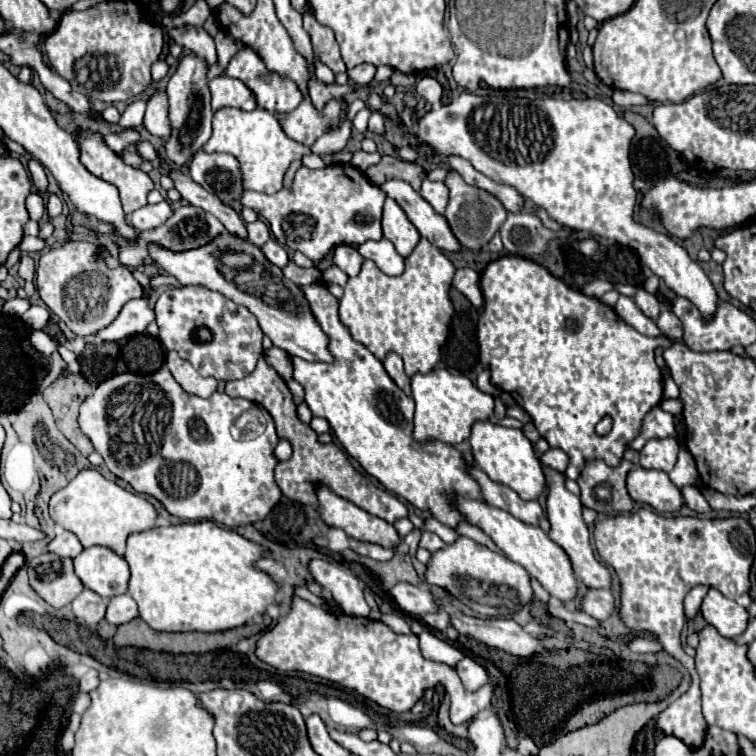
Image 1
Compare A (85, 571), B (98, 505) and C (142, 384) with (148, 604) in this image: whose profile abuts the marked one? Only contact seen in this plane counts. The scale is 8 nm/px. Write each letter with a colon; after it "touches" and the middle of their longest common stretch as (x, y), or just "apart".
A: touches (129, 572)
B: touches (135, 533)
C: touches (206, 519)

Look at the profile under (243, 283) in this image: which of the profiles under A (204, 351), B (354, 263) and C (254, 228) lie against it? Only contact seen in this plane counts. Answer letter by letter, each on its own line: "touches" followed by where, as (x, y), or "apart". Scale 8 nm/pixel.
A: touches (229, 299)
B: apart
C: touches (252, 242)

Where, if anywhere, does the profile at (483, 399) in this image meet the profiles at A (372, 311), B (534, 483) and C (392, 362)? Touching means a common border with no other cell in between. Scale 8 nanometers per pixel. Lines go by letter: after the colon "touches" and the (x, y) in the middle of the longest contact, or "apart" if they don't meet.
A: touches (424, 373)
B: touches (472, 426)
C: touches (410, 386)

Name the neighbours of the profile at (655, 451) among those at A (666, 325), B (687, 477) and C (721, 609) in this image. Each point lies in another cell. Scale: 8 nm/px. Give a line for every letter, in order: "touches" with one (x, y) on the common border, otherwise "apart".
A: apart
B: touches (676, 459)
C: apart

